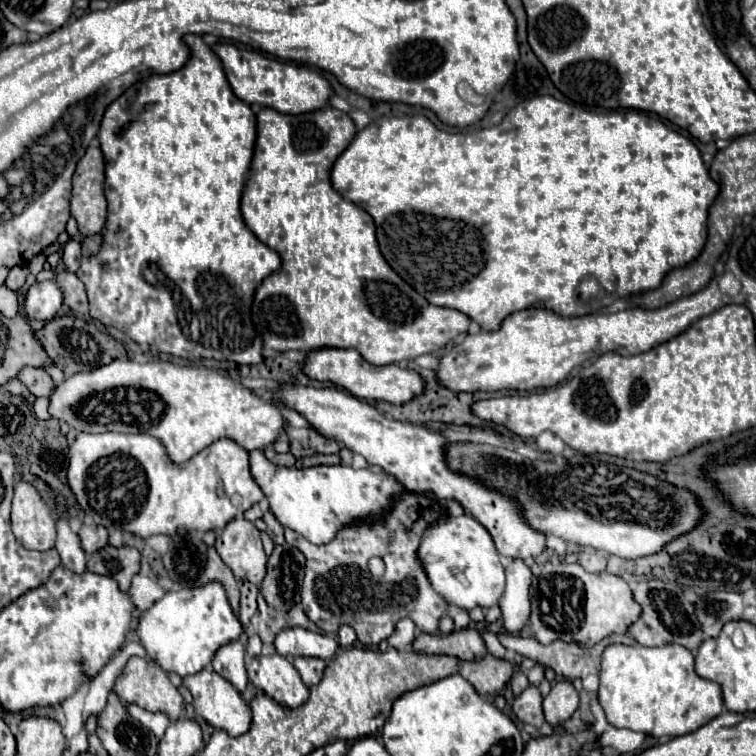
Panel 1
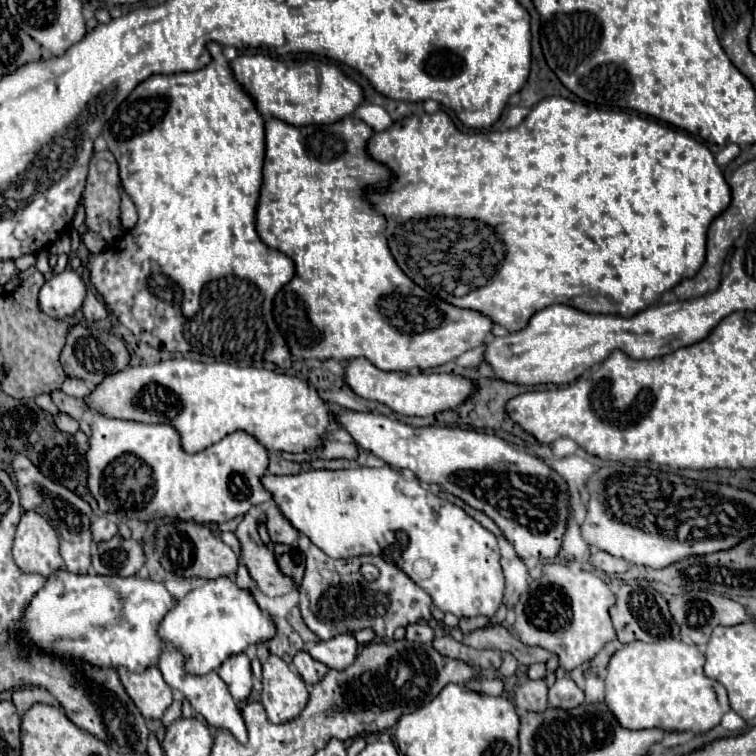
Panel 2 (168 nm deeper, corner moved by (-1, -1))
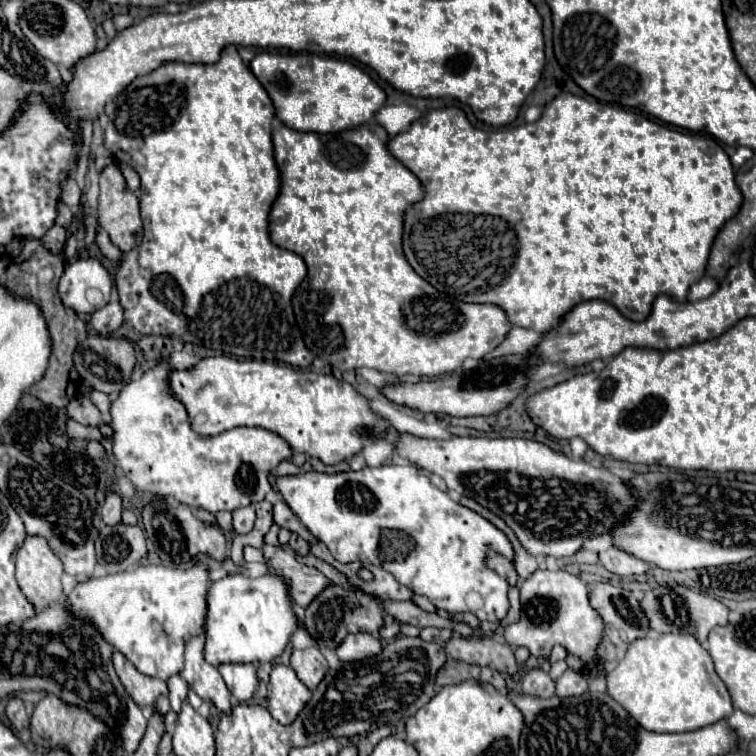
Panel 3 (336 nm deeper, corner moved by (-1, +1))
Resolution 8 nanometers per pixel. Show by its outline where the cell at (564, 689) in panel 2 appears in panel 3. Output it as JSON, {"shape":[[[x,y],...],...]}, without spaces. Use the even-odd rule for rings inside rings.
{"shape":[[[566,670],[558,680],[556,680],[556,694],[560,698],[566,696],[580,696],[588,690],[588,682],[582,674],[574,672],[574,670]]]}

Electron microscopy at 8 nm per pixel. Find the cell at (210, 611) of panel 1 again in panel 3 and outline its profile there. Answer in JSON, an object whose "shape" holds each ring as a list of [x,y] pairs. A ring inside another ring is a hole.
{"shape":[[[197,556],[192,561],[194,564],[198,561],[208,564],[212,582],[208,590],[206,660],[216,666],[224,662],[272,662],[278,658],[290,642],[290,636],[298,630],[298,616],[292,608],[288,580],[278,574],[250,578],[242,574],[240,567],[239,574],[236,574],[235,565],[229,557],[218,562],[209,556]]]}

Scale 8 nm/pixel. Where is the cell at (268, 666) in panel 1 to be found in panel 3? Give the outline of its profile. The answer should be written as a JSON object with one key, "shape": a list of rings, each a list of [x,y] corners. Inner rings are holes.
{"shape":[[[276,664],[272,668],[268,710],[274,720],[280,724],[292,724],[310,698],[312,692],[298,680],[296,672],[290,666]]]}

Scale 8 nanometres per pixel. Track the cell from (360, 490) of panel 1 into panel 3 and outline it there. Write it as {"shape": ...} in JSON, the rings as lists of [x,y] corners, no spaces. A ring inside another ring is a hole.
{"shape":[[[386,464],[380,468],[364,468],[358,472],[342,472],[342,474],[322,474],[316,470],[284,476],[276,480],[278,490],[292,512],[308,526],[308,530],[328,546],[332,556],[338,562],[362,562],[374,564],[388,570],[400,584],[404,584],[414,594],[426,596],[436,608],[444,608],[448,612],[466,612],[468,606],[464,602],[466,594],[476,590],[484,598],[484,608],[474,614],[480,620],[500,622],[506,618],[510,602],[508,590],[510,584],[504,576],[496,574],[486,566],[486,552],[494,550],[506,558],[514,558],[514,548],[506,534],[490,524],[486,518],[476,514],[474,510],[454,502],[446,492],[436,488],[426,474],[422,474],[416,466],[396,466]]]}

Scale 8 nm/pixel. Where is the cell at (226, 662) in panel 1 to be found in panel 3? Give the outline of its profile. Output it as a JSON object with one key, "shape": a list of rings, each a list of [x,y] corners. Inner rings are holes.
{"shape":[[[220,664],[220,674],[238,702],[246,702],[258,688],[256,668],[252,664]]]}

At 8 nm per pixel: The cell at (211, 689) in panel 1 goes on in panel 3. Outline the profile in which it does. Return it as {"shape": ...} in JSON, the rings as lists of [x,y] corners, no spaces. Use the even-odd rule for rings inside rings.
{"shape":[[[198,634],[186,644],[186,656],[184,656],[184,670],[180,676],[194,688],[194,692],[204,700],[204,702],[214,702],[218,712],[230,712],[232,702],[230,702],[230,692],[224,684],[224,678],[220,672],[204,660],[204,644],[206,636]]]}

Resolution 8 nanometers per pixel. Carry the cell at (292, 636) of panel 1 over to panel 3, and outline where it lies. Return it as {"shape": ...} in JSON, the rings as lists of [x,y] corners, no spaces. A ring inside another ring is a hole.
{"shape":[[[350,634],[338,648],[336,654],[340,660],[344,662],[360,662],[372,656],[378,656],[382,652],[382,642],[380,638],[372,636],[372,634]]]}

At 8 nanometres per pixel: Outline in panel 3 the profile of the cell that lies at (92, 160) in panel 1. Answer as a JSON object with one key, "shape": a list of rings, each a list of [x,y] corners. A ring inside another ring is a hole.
{"shape":[[[110,164],[100,174],[100,196],[98,196],[98,216],[100,216],[100,228],[108,232],[114,246],[118,246],[122,252],[130,252],[136,248],[142,240],[142,220],[140,220],[140,206],[138,196],[126,186],[126,180],[116,164]]]}

